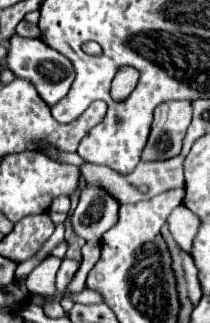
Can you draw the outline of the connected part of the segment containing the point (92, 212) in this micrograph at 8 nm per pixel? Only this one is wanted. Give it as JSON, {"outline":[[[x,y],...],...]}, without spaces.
{"outline":[[[85,183],[79,195],[79,205],[71,217],[75,235],[91,243],[99,241],[101,235],[117,223],[117,211],[119,203],[103,187]]]}

